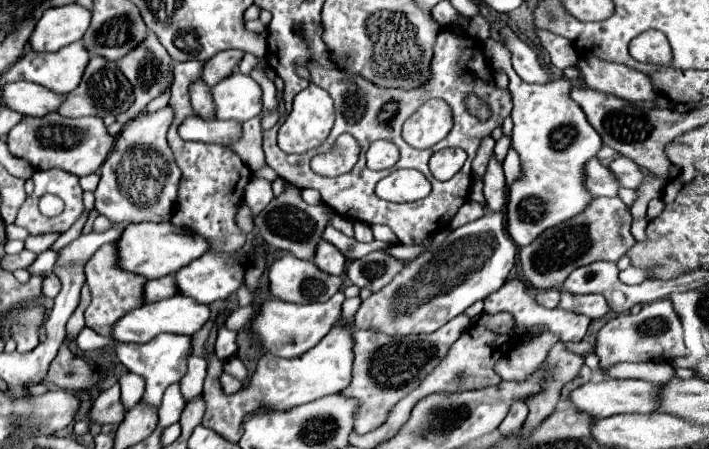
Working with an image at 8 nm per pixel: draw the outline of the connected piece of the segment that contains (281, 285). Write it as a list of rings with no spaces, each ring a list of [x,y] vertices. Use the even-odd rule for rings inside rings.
[[[292,254],[278,258],[270,266],[270,292],[284,302],[326,302],[340,288],[342,278],[322,272],[314,262],[300,260]]]

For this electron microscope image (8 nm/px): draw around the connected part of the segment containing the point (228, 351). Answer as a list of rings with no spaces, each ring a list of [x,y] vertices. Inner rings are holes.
[[[222,322],[220,326],[218,326],[218,338],[216,338],[216,348],[214,348],[214,352],[216,352],[216,356],[220,358],[220,362],[226,362],[230,356],[234,356],[236,354],[236,332],[230,332],[228,328],[226,328],[226,324]]]

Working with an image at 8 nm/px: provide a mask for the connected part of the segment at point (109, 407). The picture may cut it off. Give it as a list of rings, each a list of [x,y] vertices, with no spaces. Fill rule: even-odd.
[[[114,384],[112,388],[100,392],[100,396],[94,400],[90,408],[90,420],[98,424],[114,424],[118,426],[124,420],[126,408],[120,400],[120,384]]]

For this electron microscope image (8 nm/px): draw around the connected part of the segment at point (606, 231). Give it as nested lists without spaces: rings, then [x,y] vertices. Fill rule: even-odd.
[[[596,198],[586,208],[586,212],[542,232],[530,246],[520,250],[520,262],[524,278],[538,290],[558,288],[568,278],[568,274],[578,268],[592,264],[596,260],[618,262],[634,244],[630,234],[632,216],[620,198]]]

